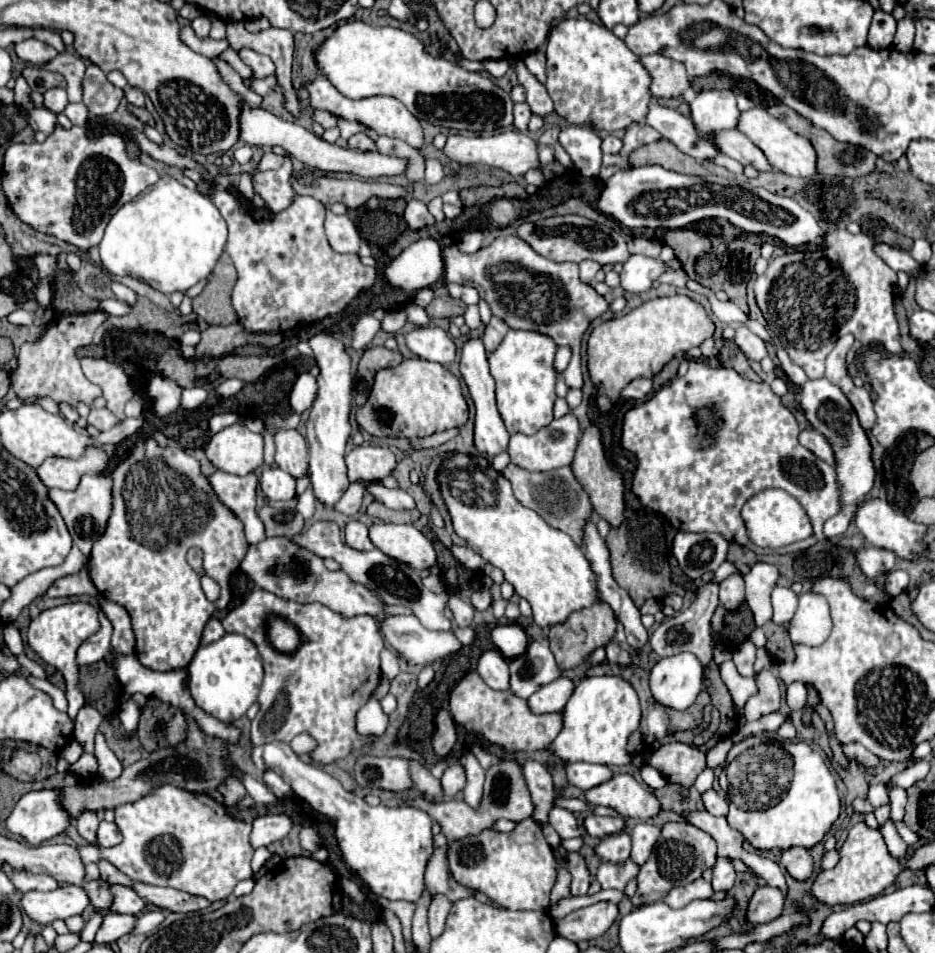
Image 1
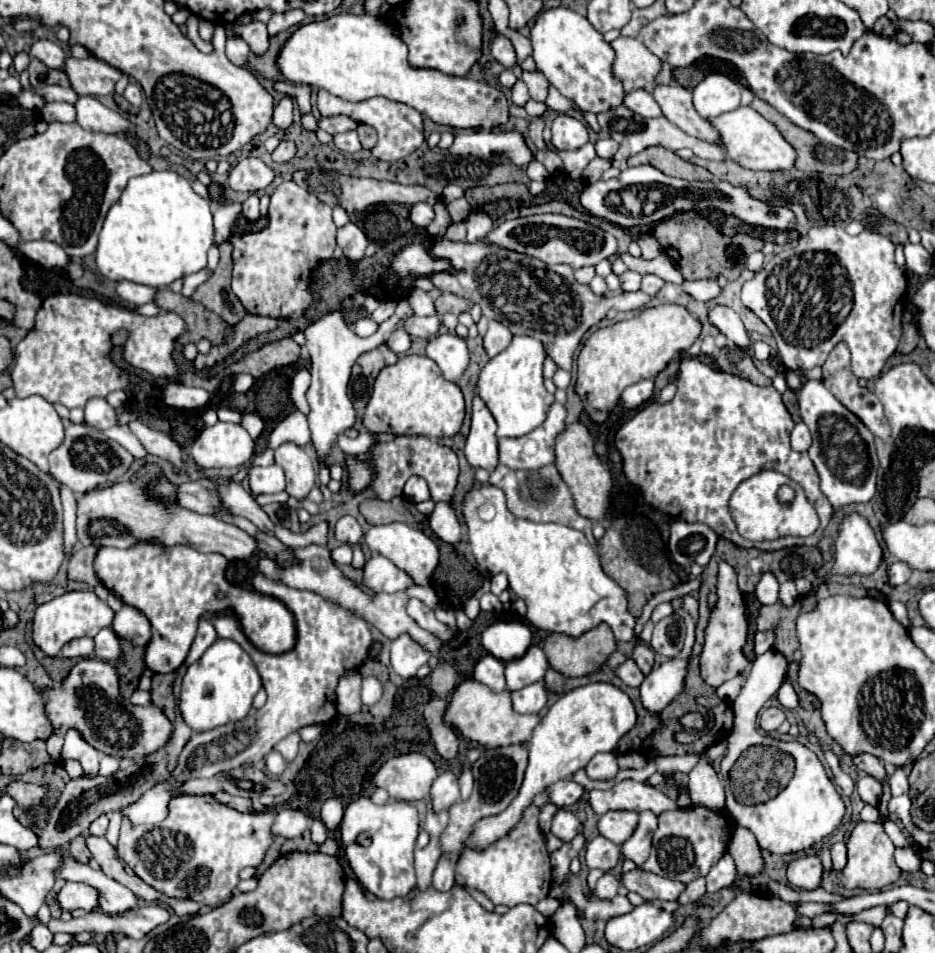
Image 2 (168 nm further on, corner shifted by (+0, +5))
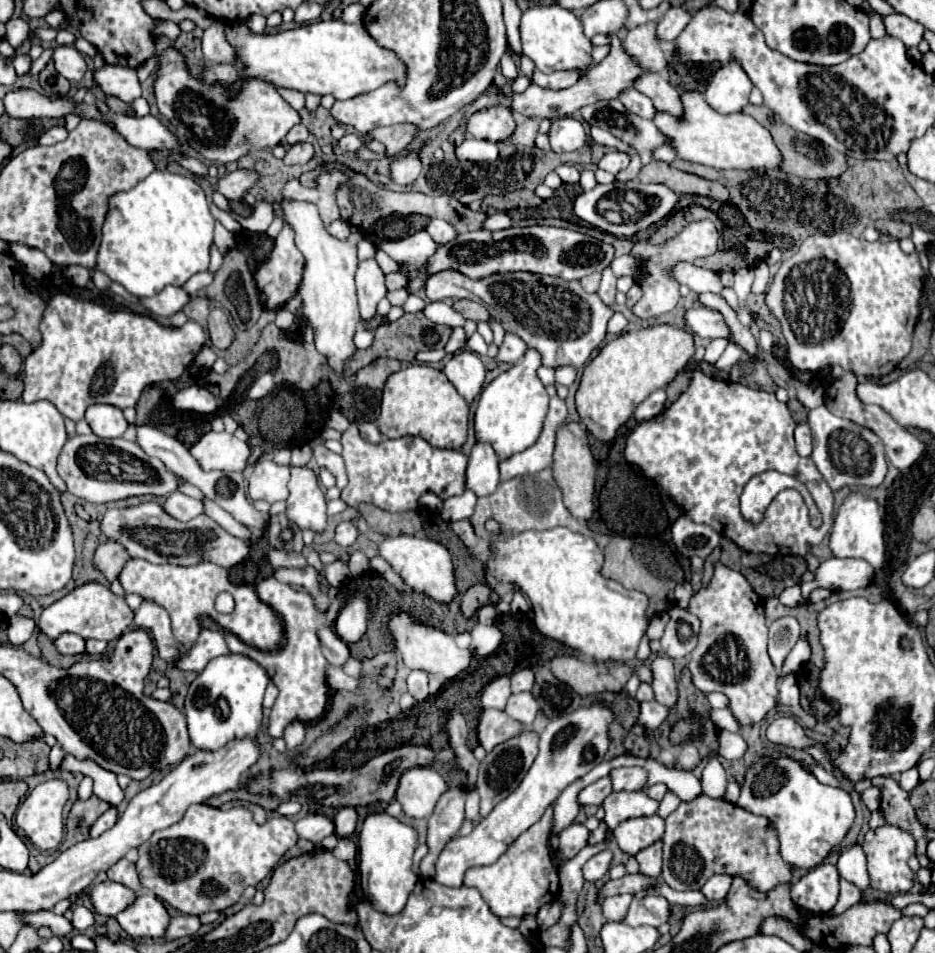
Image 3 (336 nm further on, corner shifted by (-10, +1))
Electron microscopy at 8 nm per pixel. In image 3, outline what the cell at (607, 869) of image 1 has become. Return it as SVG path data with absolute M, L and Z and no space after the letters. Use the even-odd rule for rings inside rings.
M613 895L613 897L607 897L601 903L603 915L609 921L619 921L619 919L623 919L623 915L627 915L627 907L629 907L631 901L633 901L631 895Z

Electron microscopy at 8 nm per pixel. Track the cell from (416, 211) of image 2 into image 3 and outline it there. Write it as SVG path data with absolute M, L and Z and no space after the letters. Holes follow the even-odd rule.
M431 219L429 225L427 225L427 233L429 233L429 235L435 239L435 243L439 243L439 245L453 241L455 235L457 235L455 229L453 229L447 221L443 221L443 219Z

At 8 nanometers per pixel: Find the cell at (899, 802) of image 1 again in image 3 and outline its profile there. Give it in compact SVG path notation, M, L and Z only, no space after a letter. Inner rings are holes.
M915 767L909 769L909 771L903 771L903 773L901 773L901 781L899 781L899 785L901 785L903 791L913 791L913 789L917 787L917 783L919 783L919 775L917 775L917 769L915 769Z

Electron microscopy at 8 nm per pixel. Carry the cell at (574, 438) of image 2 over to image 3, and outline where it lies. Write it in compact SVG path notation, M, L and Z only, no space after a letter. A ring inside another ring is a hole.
M565 423L557 431L555 455L553 455L553 477L563 491L565 507L573 517L589 521L595 513L595 483L597 483L597 461L589 449L589 437L581 423Z

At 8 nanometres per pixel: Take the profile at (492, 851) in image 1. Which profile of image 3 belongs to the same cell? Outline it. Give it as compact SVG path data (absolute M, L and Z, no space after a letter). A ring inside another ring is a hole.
M549 807L543 817L529 827L517 841L493 863L487 867L471 867L465 873L465 885L479 889L493 915L497 917L523 917L527 913L537 913L543 905L553 903L557 899L551 889L551 869L553 869L553 851L549 847L551 835L551 815L553 807Z

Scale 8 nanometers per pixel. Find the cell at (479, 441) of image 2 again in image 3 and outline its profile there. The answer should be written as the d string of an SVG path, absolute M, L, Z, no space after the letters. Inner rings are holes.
M479 441L471 455L467 467L467 489L475 491L477 497L489 495L499 483L499 457L489 443Z

